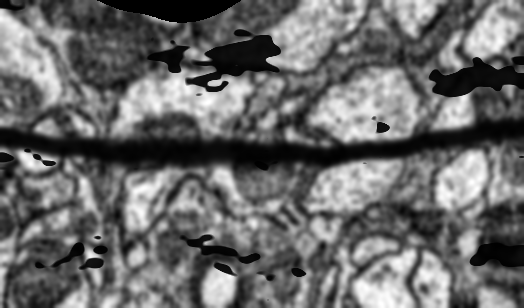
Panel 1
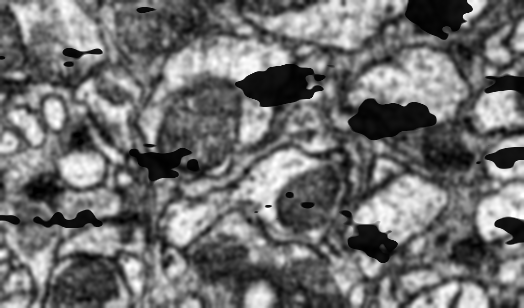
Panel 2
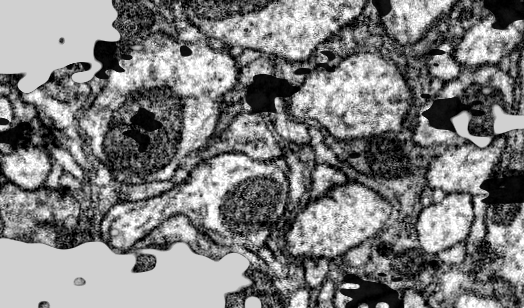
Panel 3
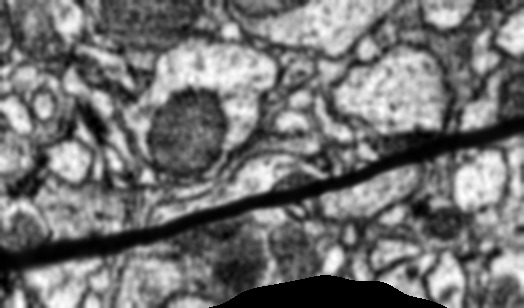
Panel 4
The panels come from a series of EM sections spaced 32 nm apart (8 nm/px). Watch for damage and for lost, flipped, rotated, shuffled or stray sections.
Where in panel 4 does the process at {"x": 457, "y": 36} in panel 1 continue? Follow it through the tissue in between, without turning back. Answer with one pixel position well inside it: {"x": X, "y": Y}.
{"x": 484, "y": 54}

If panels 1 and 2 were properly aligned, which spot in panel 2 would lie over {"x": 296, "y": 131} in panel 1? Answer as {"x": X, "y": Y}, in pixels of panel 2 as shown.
{"x": 341, "y": 104}

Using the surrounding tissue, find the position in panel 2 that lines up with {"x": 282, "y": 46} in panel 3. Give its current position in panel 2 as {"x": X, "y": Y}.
{"x": 334, "y": 40}

